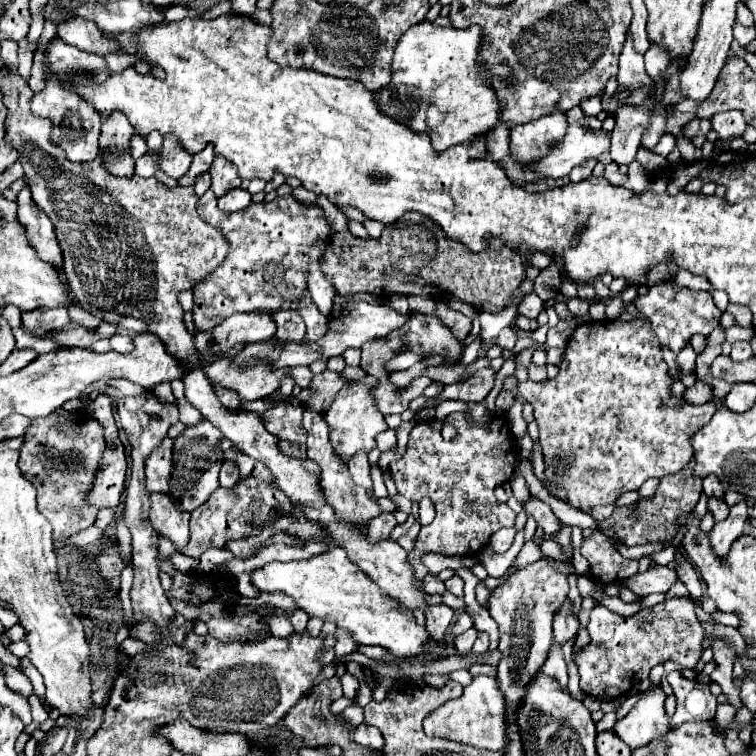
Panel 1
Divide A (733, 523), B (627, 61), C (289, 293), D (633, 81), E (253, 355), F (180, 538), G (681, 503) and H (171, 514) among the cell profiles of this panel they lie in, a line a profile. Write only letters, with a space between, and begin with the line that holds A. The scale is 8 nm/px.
A
B D
C
E
F H
G

